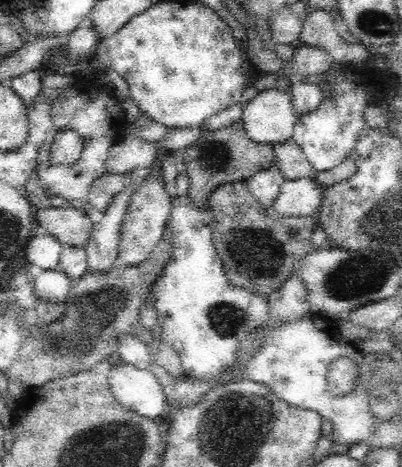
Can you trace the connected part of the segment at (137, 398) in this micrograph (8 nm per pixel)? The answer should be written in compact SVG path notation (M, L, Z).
M124 361L112 364L108 385L115 400L137 416L149 419L164 416L169 407L162 385L152 370L142 370Z

